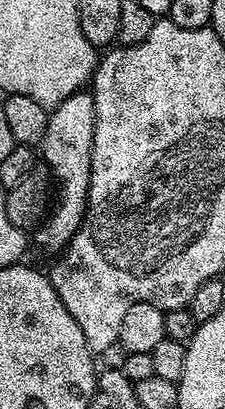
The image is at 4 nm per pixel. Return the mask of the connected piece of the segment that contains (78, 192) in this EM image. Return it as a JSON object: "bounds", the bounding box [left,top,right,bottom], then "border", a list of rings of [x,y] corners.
{"bounds":[35,91,95,255],"border":[[[82,91],[68,97],[49,114],[47,132],[43,134],[39,146],[39,157],[52,172],[55,193],[57,189],[57,206],[52,206],[51,212],[41,221],[35,235],[38,247],[46,249],[52,255],[60,254],[64,250],[69,240],[80,231],[85,218],[91,187],[91,147],[94,135],[95,103],[92,92]]]}

